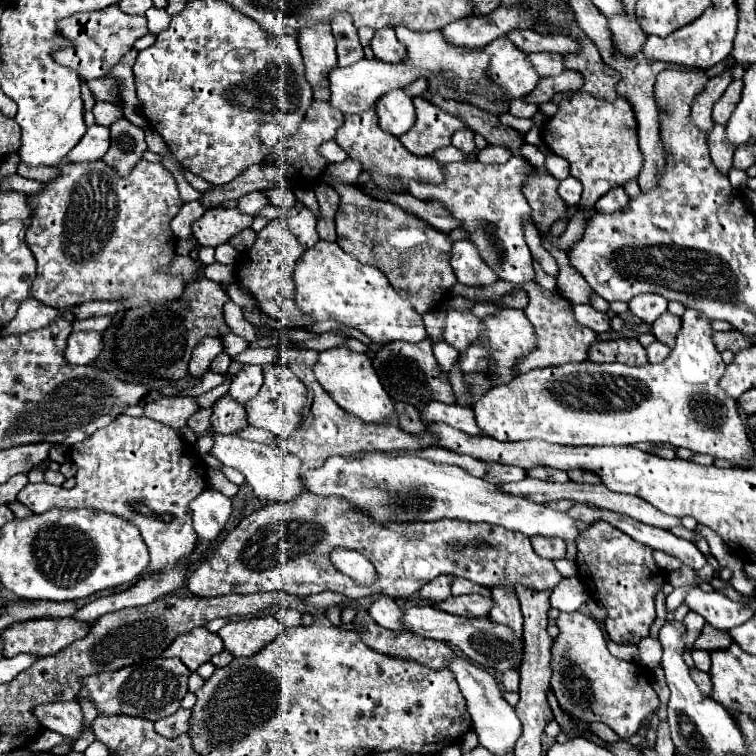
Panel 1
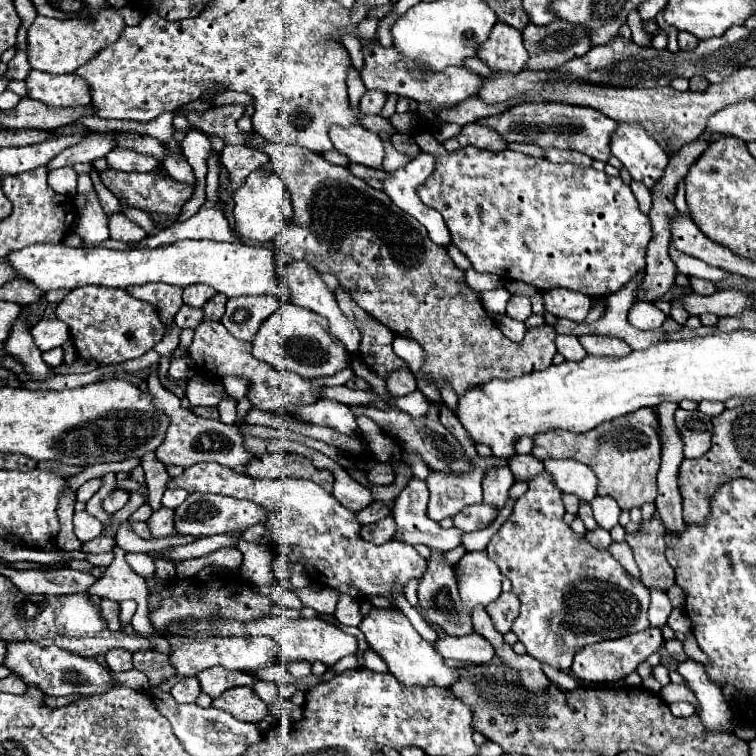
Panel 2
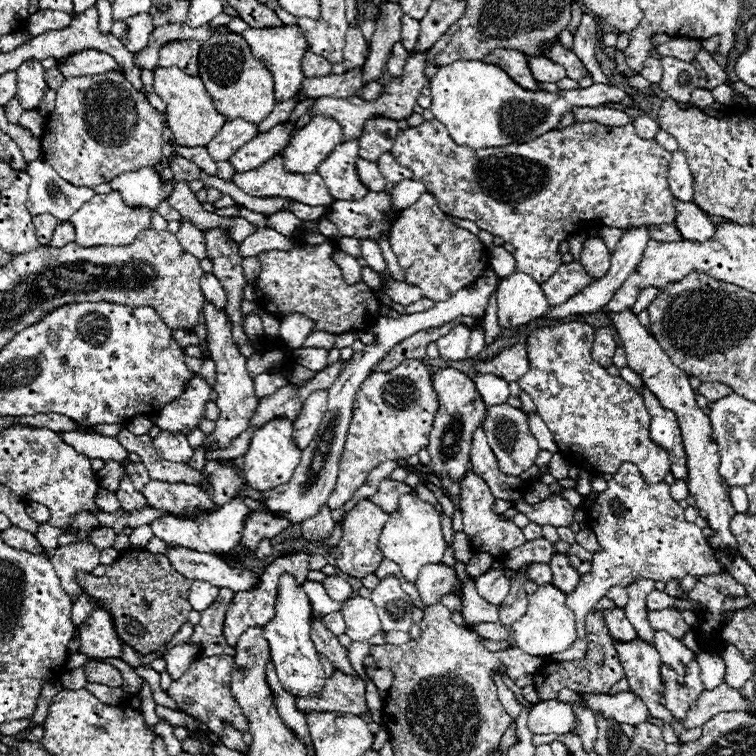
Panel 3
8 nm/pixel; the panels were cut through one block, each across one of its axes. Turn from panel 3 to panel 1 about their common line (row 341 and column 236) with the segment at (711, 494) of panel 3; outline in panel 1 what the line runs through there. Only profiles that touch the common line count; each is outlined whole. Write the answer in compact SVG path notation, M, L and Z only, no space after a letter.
M268 614L256 620L236 620L220 628L218 636L224 640L224 648L234 656L252 656L268 642L272 642L280 632L282 624L276 614Z

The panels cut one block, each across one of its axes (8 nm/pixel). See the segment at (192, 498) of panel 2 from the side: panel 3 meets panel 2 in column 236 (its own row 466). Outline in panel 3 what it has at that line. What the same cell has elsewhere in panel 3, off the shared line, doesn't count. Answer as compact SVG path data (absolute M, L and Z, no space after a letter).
M506 402L500 406L490 406L486 412L486 418L482 422L482 428L486 432L486 438L488 438L492 452L496 454L500 472L504 472L508 476L520 476L524 470L534 466L534 460L536 460L540 448L538 448L534 434L530 432L528 416L520 408L514 408Z

